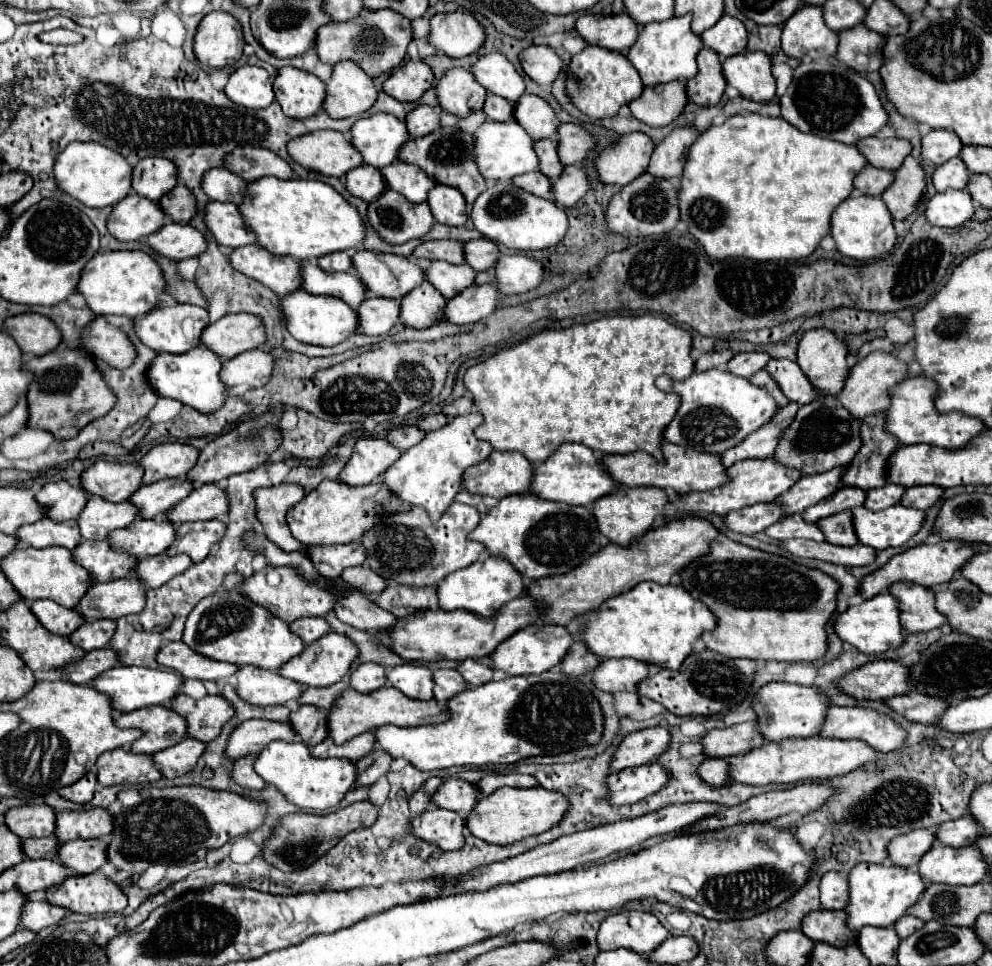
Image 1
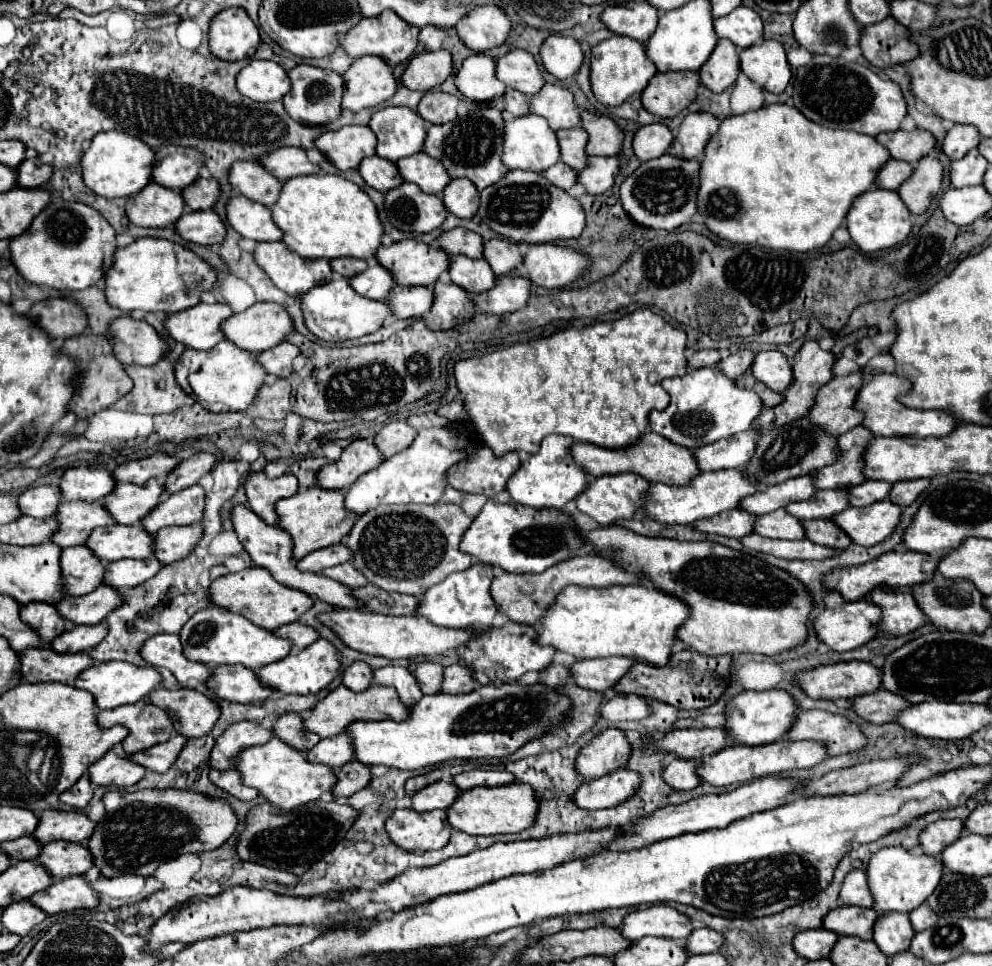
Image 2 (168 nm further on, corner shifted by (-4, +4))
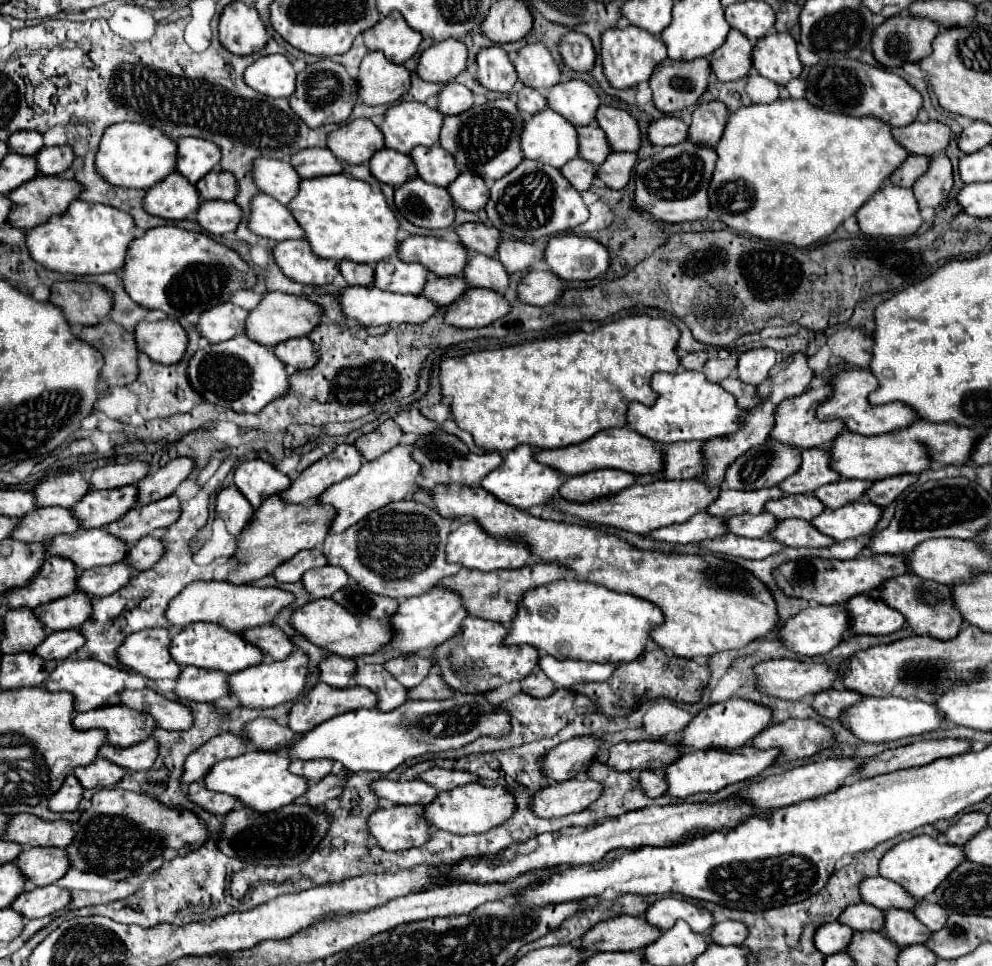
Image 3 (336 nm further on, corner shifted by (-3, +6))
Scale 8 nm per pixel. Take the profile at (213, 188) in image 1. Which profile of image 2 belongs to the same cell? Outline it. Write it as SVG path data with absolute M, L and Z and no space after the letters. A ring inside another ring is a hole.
M235 161L229 169L229 183L237 193L267 207L277 201L281 189L281 181L269 175L257 161Z

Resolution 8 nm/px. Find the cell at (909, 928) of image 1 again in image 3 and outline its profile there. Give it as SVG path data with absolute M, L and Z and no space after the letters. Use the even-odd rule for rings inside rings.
M922 901L916 909L914 909L914 915L934 933L934 931L940 931L944 927L944 921L948 921L948 913L936 905L936 903L930 903L930 901Z

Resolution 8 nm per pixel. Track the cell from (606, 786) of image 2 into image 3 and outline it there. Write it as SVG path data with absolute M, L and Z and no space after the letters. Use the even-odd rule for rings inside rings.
M568 779L546 785L530 797L530 807L536 817L552 819L588 809L602 793L602 785L592 779Z

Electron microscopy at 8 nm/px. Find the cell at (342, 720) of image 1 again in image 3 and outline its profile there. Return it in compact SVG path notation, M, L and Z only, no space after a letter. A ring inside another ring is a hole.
M316 683L308 693L296 701L288 713L288 727L294 733L306 733L340 713L354 709L376 707L376 695L366 687L336 689L326 683Z

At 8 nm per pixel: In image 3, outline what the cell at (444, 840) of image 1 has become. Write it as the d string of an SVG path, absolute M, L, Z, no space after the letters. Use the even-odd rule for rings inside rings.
M422 805L376 809L368 819L368 831L384 851L404 851L420 847L430 839Z

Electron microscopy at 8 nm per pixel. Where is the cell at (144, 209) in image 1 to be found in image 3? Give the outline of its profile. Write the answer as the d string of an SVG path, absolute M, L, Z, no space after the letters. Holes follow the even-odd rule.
M172 173L164 181L148 189L144 199L144 209L150 215L164 219L190 219L200 207L200 193L196 185L184 179L182 173Z

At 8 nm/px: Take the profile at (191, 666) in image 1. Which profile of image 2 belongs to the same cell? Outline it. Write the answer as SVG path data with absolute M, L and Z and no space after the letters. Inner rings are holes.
M155 635L151 637L145 647L141 649L141 655L147 663L153 667L165 667L169 669L179 683L187 683L189 679L205 681L209 679L211 667L205 667L203 663L193 663L185 659L179 643L179 635Z

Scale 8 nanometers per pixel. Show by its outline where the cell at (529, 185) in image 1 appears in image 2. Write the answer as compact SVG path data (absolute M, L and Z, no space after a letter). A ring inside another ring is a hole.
M555 163L553 167L541 171L541 175L545 175L545 179L549 179L549 183L553 183L555 187L561 187L563 191L567 191L571 185L575 185L577 179L577 171L573 171L571 167L567 167L565 163Z

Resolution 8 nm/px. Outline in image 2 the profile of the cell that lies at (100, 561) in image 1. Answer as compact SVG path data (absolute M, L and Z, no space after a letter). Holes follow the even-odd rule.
M85 545L65 547L61 553L61 573L69 595L85 595L101 585L107 563L101 563Z

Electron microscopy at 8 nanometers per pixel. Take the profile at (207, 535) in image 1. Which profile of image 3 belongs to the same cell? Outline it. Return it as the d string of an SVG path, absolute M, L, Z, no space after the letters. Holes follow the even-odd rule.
M148 535L128 549L128 557L124 561L136 571L144 571L150 569L162 557L160 553L164 553L164 545L160 543L160 539Z

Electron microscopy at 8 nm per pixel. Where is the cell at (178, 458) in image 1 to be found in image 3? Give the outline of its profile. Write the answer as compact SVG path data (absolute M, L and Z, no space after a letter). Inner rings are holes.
M130 461L130 463L114 463L96 469L90 479L88 479L88 489L90 491L100 491L100 489L118 489L124 485L134 485L138 483L146 473L150 465L142 461Z

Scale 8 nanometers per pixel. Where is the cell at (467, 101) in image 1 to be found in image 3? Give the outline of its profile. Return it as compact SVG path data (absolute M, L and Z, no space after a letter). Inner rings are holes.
M500 45L482 49L476 57L476 63L478 63L478 73L476 73L478 81L492 91L510 93L518 83L516 69L508 59L508 53Z

